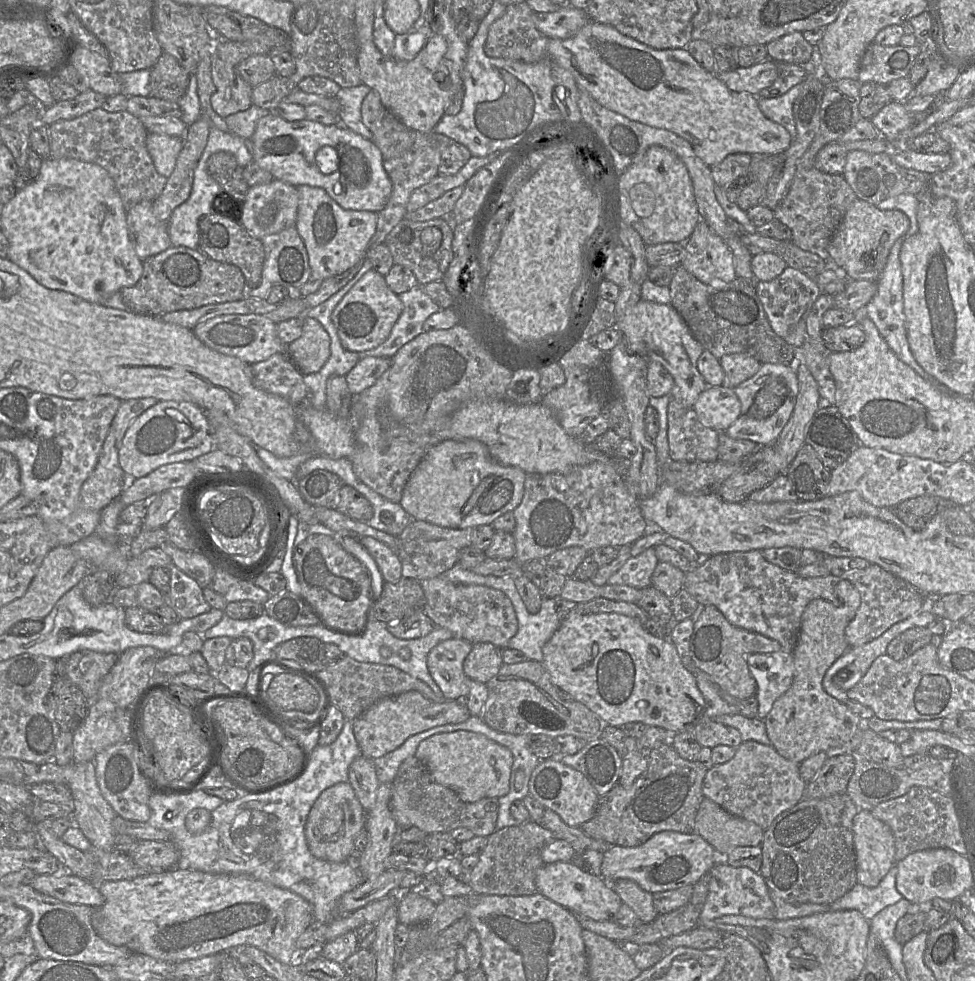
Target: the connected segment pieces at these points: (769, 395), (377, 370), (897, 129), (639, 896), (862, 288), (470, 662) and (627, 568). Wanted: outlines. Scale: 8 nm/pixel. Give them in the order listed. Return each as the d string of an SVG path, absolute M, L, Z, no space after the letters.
M775 378L767 381L756 394L746 415L761 420L768 418L780 408L789 395L789 386L785 380Z
M367 356L360 359L345 376L350 393L356 395L374 385L390 365L391 358Z
M889 102L871 119L880 135L887 141L895 141L913 122L913 115L901 102Z
M616 879L606 883L619 895L637 915L638 923L653 921L658 915L653 904L653 894L643 890L637 883L629 879Z
M848 280L844 291L833 295L833 306L851 313L864 308L877 293L877 282Z
M474 643L463 663L465 675L470 680L486 684L503 664L502 650L492 643Z
M651 547L636 557L630 557L625 564L614 573L606 584L629 585L636 589L651 586L651 577L658 564L655 548Z

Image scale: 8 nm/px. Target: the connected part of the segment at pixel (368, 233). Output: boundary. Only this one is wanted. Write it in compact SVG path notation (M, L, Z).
M299 185L296 187L299 194L298 214L296 220L297 231L302 238L309 259L311 275L327 279L339 275L355 266L366 256L369 241L377 226L377 213L367 210L343 209L328 193L320 187Z

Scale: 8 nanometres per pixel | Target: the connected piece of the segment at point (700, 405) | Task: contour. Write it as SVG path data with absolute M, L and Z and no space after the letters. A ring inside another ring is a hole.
M723 384L708 386L698 397L693 409L698 420L717 432L725 432L741 415L741 403L734 388Z

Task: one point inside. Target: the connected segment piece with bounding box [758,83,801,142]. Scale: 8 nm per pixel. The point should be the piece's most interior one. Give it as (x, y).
(779, 109)

